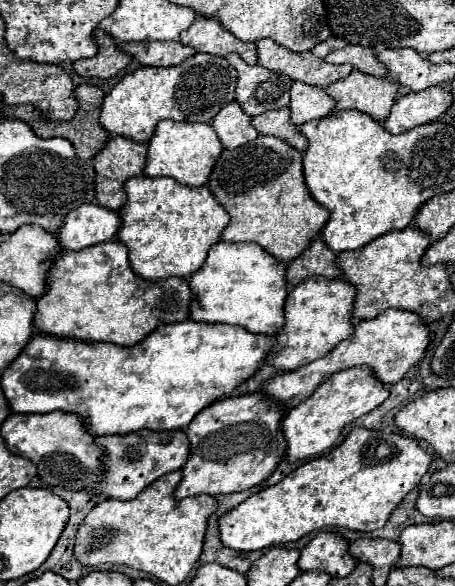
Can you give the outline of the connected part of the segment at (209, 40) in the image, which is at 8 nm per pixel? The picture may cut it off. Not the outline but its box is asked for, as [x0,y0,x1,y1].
[180,16,258,64]

